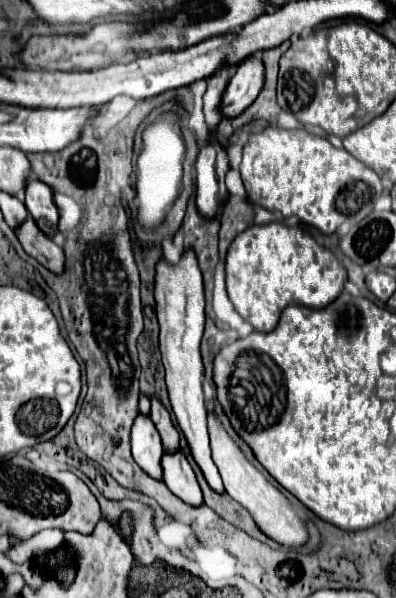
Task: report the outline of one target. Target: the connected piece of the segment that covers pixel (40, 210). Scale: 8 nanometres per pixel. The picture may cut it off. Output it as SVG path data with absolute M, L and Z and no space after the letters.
M28 178L24 206L44 234L50 236L58 230L58 208L52 200L52 190L48 184Z

